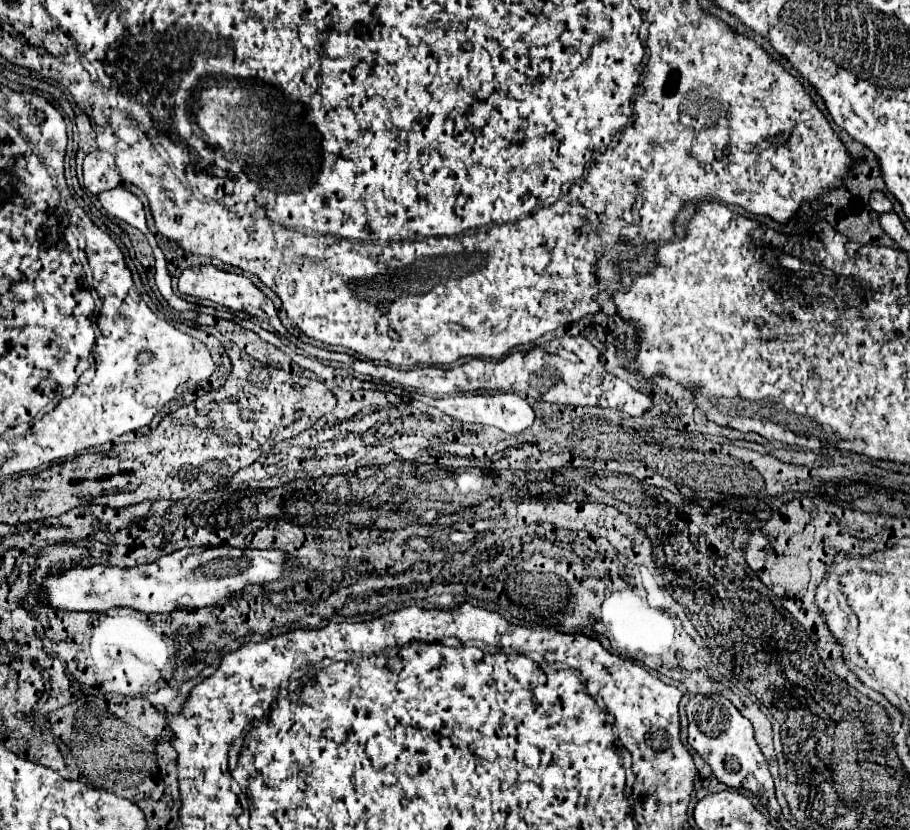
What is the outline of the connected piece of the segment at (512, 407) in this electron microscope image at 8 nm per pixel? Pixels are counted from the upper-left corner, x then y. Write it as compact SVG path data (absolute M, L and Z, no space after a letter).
M482 394L470 398L448 398L446 412L462 422L496 426L506 434L520 434L536 420L532 406L516 394Z

